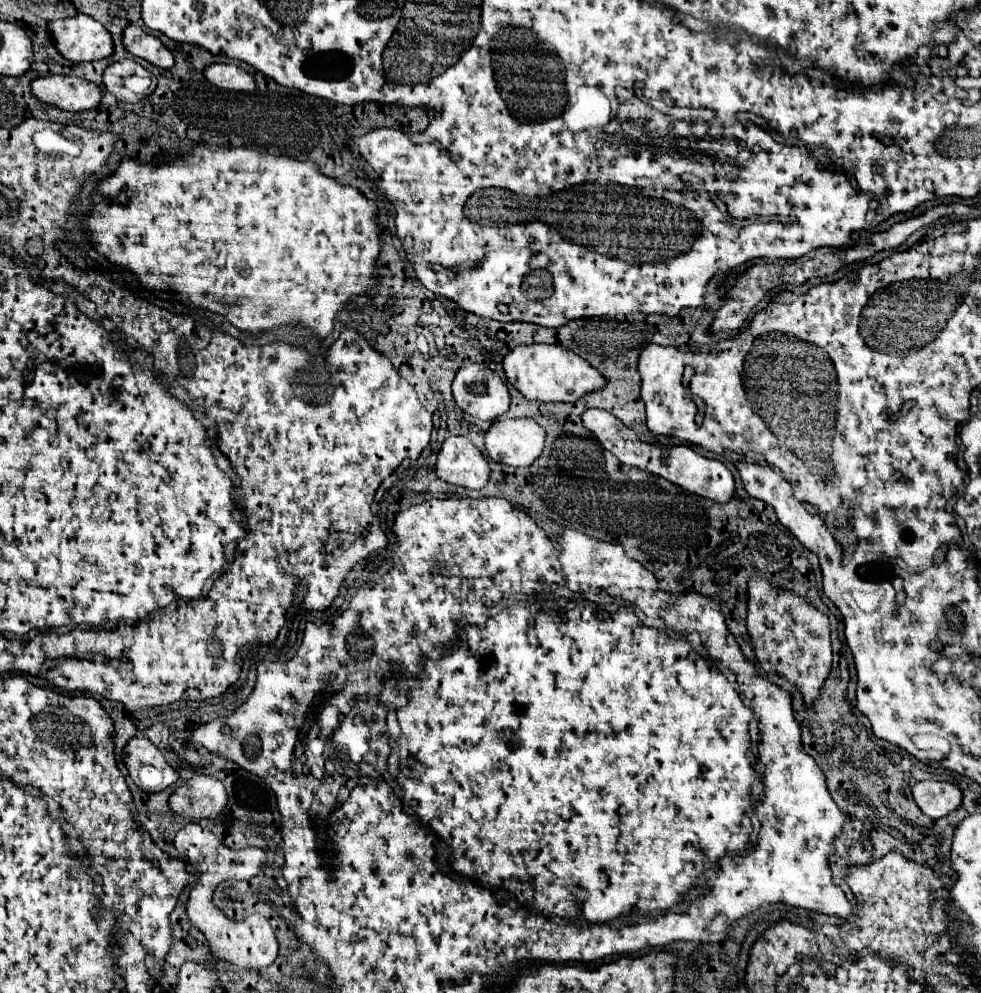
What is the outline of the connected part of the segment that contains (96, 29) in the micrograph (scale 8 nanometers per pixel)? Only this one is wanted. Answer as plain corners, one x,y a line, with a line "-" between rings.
69,17
59,21
49,21
47,29
51,33
55,49
73,63
105,59
113,53
113,41
109,31
93,17

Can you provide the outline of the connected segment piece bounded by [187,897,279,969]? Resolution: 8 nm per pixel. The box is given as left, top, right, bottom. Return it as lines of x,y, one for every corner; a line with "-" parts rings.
211,897
209,901
205,901
205,905
193,905
193,901
189,901
187,913
189,913
191,923
207,937
213,959
223,959
247,969
263,969
275,961
277,951
279,951
277,937
263,915
251,915
243,921
233,921
225,913
221,913
217,907
213,907

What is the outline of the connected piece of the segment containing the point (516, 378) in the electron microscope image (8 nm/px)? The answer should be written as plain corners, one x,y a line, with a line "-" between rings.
519,345
503,359
507,381
529,401
575,403
583,395
603,389
605,377
585,359
559,345

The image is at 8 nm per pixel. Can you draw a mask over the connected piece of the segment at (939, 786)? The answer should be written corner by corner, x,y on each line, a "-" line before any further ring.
919,781
913,785
917,807
931,819
941,819
961,805
961,791
951,783

